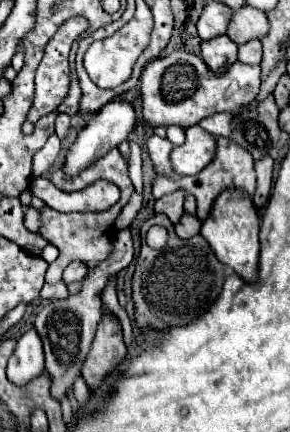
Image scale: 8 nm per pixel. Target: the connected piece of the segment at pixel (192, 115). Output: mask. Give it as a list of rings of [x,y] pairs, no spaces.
[[[179,49],[169,57],[151,61],[145,67],[141,75],[143,117],[151,127],[179,125],[187,129],[215,113],[235,111],[241,105],[251,103],[259,93],[259,85],[261,85],[259,65],[251,67],[237,61],[221,75],[215,75],[211,73],[209,67],[205,67],[201,57]]]

